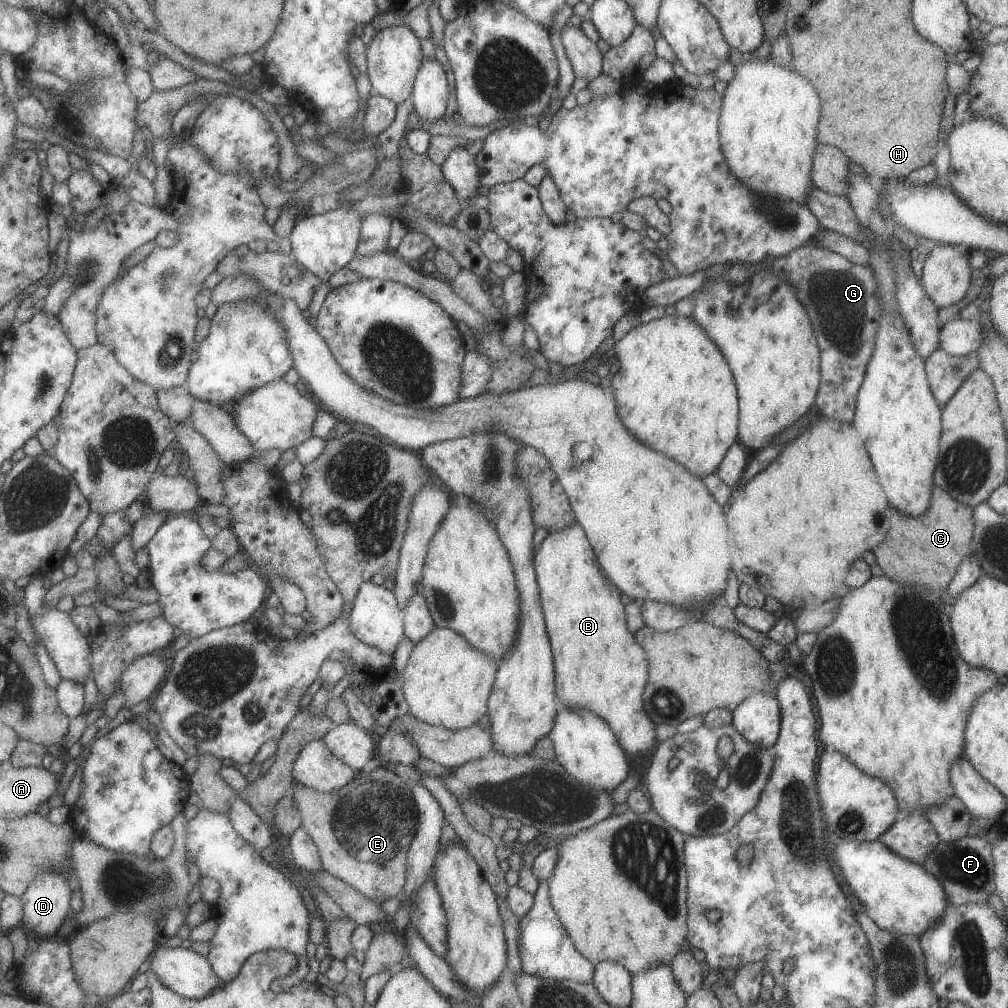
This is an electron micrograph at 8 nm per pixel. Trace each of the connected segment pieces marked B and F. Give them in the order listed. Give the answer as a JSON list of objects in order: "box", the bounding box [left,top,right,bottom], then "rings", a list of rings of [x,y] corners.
[{"box":[533,522,656,763],"rings":[[[573,522],[573,524],[569,524],[569,526],[563,526],[563,528],[559,528],[557,532],[549,532],[547,534],[543,541],[540,542],[539,546],[537,546],[537,551],[534,553],[533,567],[537,580],[537,587],[539,588],[539,601],[541,604],[541,611],[543,612],[546,634],[552,653],[552,664],[555,676],[555,695],[558,705],[560,705],[560,708],[565,706],[565,708],[569,708],[569,710],[581,710],[581,708],[591,710],[591,712],[597,714],[603,722],[607,722],[607,726],[609,726],[613,734],[615,734],[619,746],[623,748],[623,753],[630,759],[631,763],[634,763],[635,759],[644,758],[643,756],[649,753],[649,750],[655,746],[656,737],[653,730],[655,730],[656,726],[649,720],[647,714],[645,714],[645,710],[643,710],[643,698],[641,698],[641,694],[643,694],[643,688],[647,683],[647,660],[645,658],[645,652],[641,650],[641,646],[633,640],[633,634],[627,632],[627,626],[625,626],[625,612],[623,612],[625,600],[622,593],[617,589],[617,586],[613,585],[613,582],[609,581],[605,572],[600,568],[592,548],[589,545],[581,526],[578,526],[577,522]]]},{"box":[920,836,996,904],"rings":[[[985,836],[964,837],[953,842],[939,842],[920,863],[943,888],[946,901],[950,904],[975,904],[987,902],[991,894],[996,894],[993,882],[993,860],[989,838]]]}]

